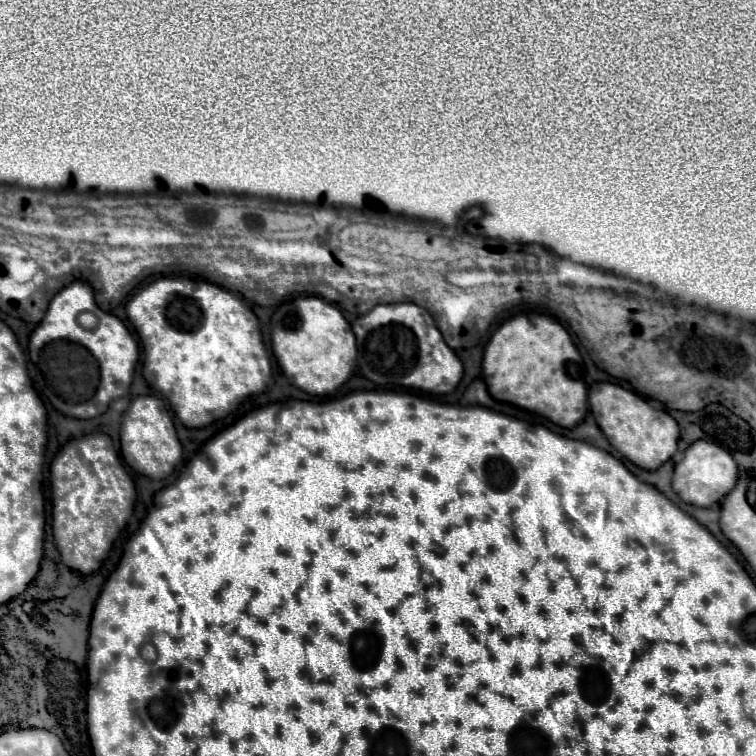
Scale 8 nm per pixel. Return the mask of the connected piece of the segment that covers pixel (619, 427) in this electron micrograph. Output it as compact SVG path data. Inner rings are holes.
M593 383L589 387L589 405L597 425L609 443L637 467L653 471L675 455L679 441L677 421L669 413L653 409L643 397L635 395L633 391L627 391L615 383Z

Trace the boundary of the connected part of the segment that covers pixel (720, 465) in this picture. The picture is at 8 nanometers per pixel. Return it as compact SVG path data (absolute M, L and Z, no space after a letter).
M699 439L689 445L683 459L675 465L675 473L673 473L675 493L683 501L697 507L711 507L713 503L717 503L723 495L731 491L731 487L735 487L735 481L737 481L737 463L733 461L733 457L721 444L705 439Z

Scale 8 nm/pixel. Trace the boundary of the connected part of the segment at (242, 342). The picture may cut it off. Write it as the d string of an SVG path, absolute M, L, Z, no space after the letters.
M159 279L127 305L143 351L143 377L159 391L185 427L205 427L229 415L245 397L264 391L271 365L257 317L245 301L207 281Z

